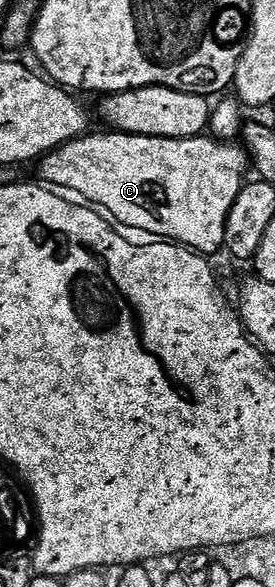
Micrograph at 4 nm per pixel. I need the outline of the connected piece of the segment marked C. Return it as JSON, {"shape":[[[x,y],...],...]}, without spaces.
{"shape":[[[88,132],[44,154],[37,162],[38,181],[80,194],[75,196],[106,212],[120,227],[144,230],[151,234],[147,236],[170,240],[204,256],[222,251],[229,208],[243,191],[247,170],[249,174],[246,149],[210,136],[154,138],[106,133]]]}

